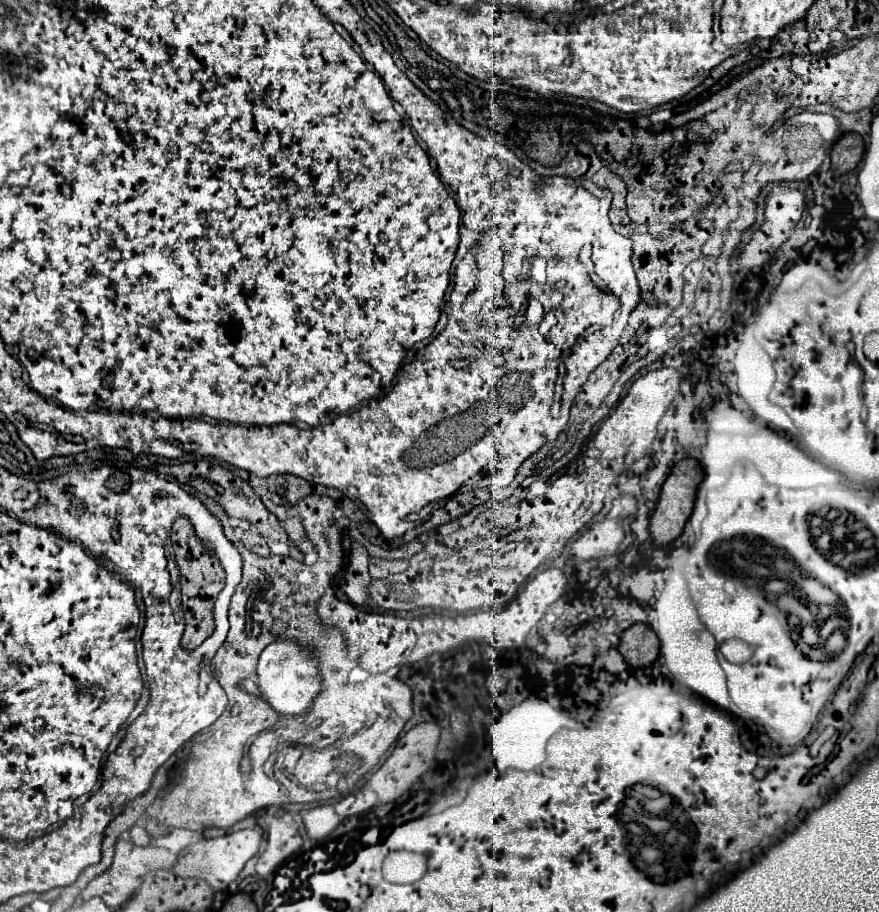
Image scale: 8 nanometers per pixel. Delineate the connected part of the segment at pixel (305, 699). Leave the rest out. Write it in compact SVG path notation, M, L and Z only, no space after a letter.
M280 641L268 645L258 661L256 667L256 683L266 697L266 701L284 715L304 715L310 707L312 699L320 693L320 677L316 669L316 659L312 651L300 649L294 641Z

